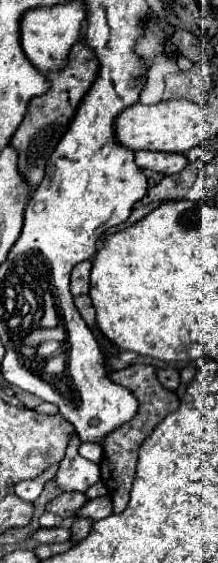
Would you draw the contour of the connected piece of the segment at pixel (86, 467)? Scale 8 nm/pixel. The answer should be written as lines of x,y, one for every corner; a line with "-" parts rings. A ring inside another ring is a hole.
73,432
69,436
67,454
61,460
59,470
57,470
57,484
71,492
73,490
85,492
89,486
99,482
99,464
93,464
85,460
83,456
79,456
79,446
81,446
79,434

